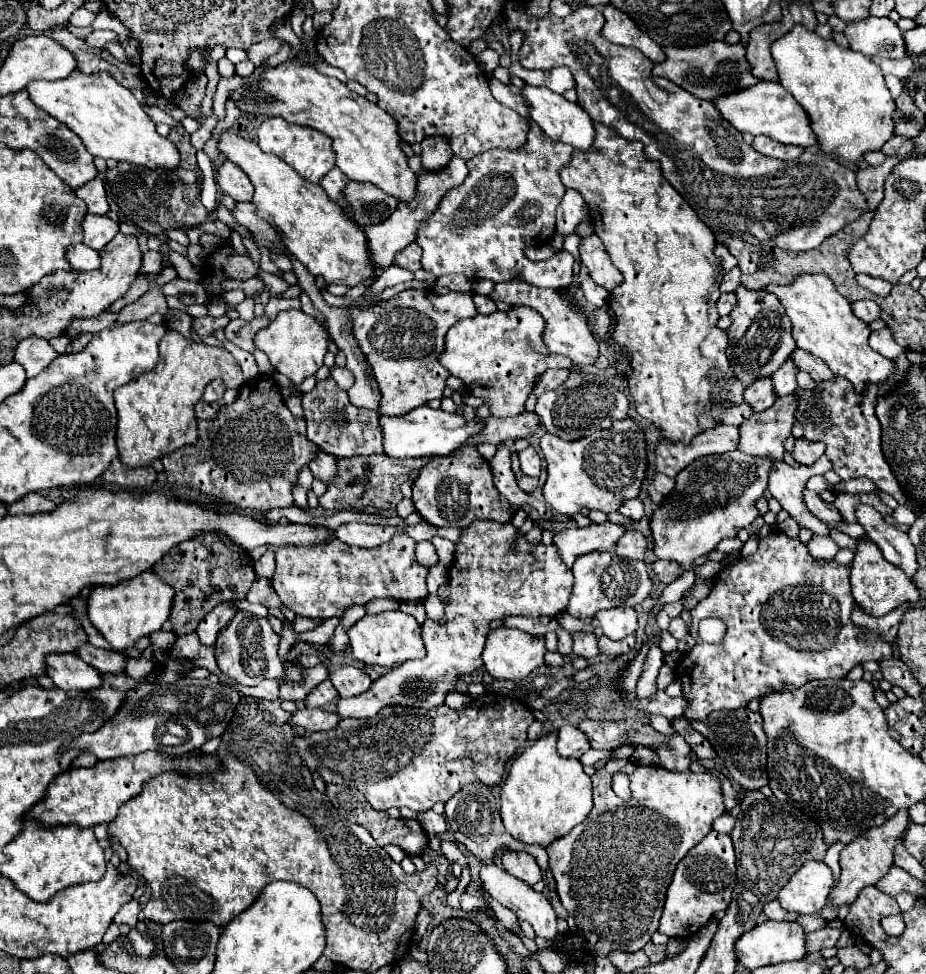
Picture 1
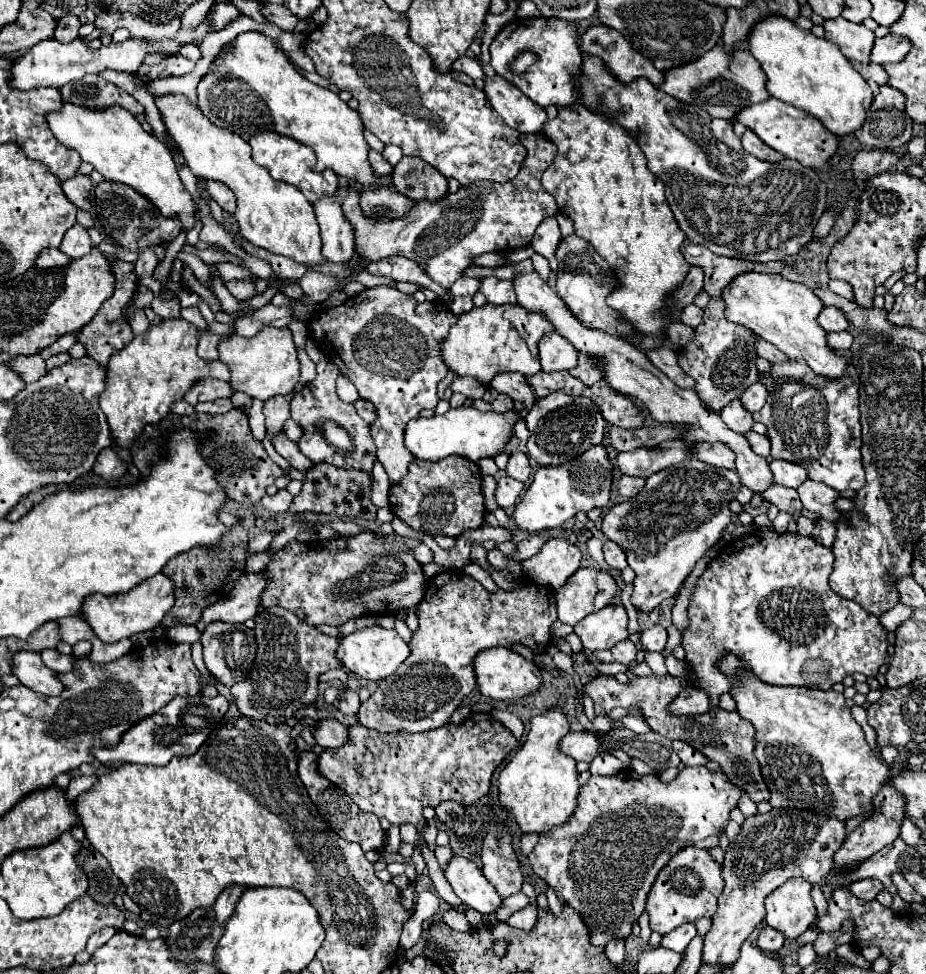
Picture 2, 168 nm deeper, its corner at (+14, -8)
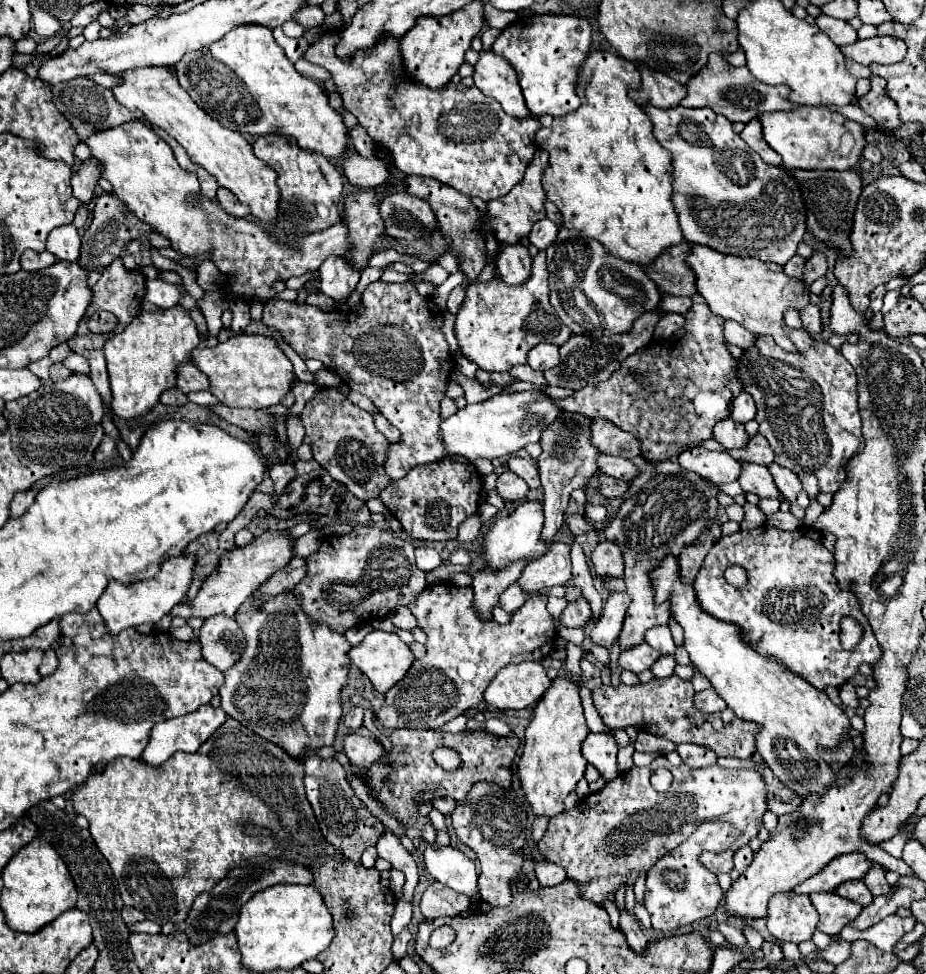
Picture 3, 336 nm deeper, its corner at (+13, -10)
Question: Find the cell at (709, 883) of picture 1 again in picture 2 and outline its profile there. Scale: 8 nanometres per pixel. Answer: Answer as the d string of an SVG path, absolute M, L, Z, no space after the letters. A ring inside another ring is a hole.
M685 847L677 851L671 857L671 861L659 871L647 895L651 929L665 935L683 923L695 921L699 917L713 917L721 891L723 891L721 867L713 861L713 857L707 851L697 847Z

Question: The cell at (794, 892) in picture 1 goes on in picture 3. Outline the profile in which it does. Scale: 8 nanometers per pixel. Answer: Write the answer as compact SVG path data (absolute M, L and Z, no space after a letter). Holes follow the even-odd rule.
M794 891L778 893L768 903L768 931L778 941L802 943L812 937L818 923L818 913L808 895Z

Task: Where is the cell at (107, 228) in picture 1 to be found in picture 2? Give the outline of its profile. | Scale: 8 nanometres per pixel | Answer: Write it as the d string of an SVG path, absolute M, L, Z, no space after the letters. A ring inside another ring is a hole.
M75 223L63 237L59 249L71 257L71 259L77 259L77 257L83 257L91 251L91 239L87 235L87 229L81 227L79 223Z

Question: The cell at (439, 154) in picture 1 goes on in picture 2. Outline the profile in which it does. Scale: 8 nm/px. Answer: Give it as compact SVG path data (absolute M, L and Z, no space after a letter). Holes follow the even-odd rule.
M403 157L393 167L393 185L399 193L415 201L441 201L449 189L447 179L431 165L425 165L425 161L417 161L417 157Z

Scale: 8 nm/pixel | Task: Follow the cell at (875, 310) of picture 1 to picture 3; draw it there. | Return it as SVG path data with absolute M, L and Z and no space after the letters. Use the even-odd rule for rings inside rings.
M810 303L808 307L804 307L804 309L800 311L800 317L802 317L802 321L804 321L808 333L814 333L814 335L816 335L816 333L822 333L822 331L824 331L824 325L822 325L822 317L820 317L818 305Z

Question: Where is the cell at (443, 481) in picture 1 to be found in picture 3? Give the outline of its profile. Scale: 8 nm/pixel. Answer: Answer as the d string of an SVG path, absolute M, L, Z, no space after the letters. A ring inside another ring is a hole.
M444 457L434 463L414 467L406 477L392 481L380 491L382 503L402 523L412 539L450 541L456 539L458 525L476 515L482 495L482 475L462 457Z

